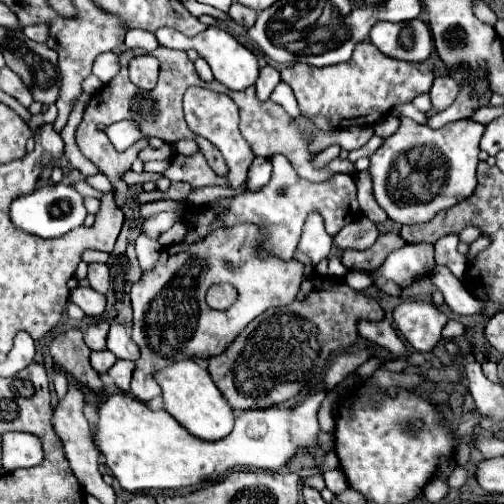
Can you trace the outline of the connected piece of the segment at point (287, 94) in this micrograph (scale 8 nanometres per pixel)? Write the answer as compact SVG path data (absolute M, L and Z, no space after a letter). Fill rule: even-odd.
M279 81L277 87L273 89L273 93L271 93L269 99L271 99L273 103L281 105L281 107L291 115L291 117L301 117L299 107L297 107L297 101L295 101L295 97L293 97L293 91L291 91L291 87L289 87L287 83Z

